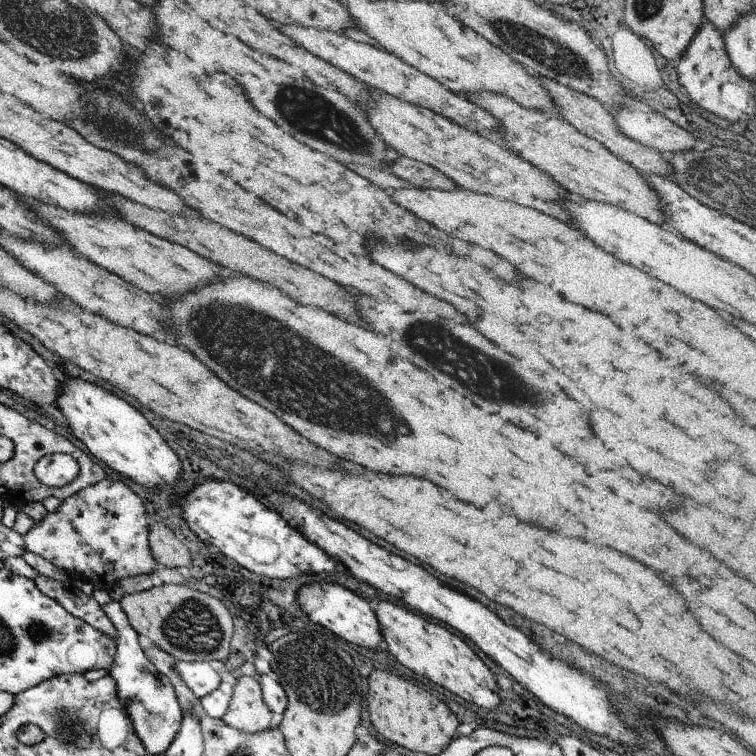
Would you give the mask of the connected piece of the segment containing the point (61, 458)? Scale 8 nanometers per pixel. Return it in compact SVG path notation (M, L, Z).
M63 453L43 455L33 466L35 478L47 488L59 488L73 482L77 472L77 461Z

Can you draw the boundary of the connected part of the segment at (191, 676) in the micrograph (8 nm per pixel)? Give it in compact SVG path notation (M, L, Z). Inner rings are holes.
M180 661L175 663L173 668L179 674L179 678L185 682L185 686L188 686L198 699L211 694L219 686L220 677L211 669L207 661Z

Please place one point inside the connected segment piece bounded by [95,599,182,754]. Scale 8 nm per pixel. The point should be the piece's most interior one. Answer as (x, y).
(148, 698)

